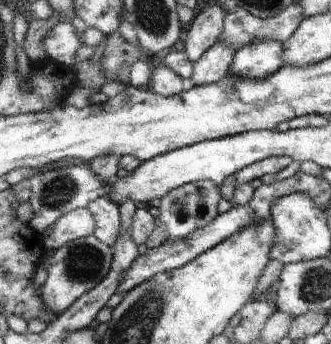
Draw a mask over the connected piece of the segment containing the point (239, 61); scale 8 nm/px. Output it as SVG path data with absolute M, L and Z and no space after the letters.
M275 40L253 41L233 54L228 72L247 79L264 79L284 65L280 56L280 43Z

